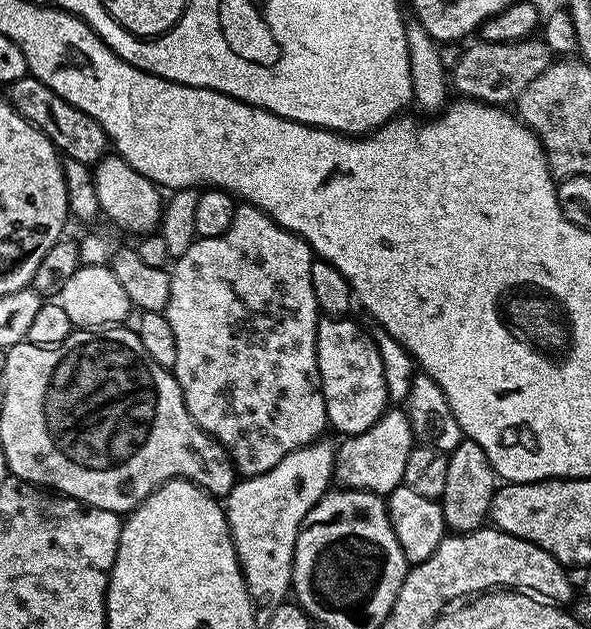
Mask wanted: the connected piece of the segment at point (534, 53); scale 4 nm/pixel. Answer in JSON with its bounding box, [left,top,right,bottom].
[450,37,554,105]

